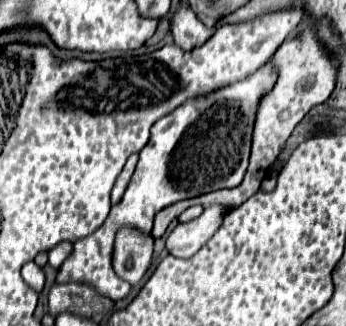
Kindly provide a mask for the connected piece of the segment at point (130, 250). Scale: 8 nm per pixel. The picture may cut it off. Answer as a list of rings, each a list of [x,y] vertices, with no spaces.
[[[124,227],[116,233],[112,265],[115,273],[123,280],[130,280],[136,285],[150,267],[154,239],[138,229]]]

